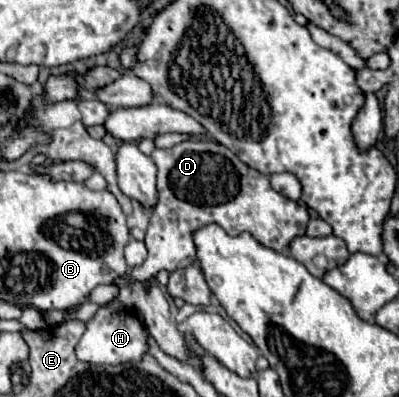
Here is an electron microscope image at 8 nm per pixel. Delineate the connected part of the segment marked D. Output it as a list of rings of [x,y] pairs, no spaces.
[[[193,138],[185,140],[181,144],[175,144],[171,148],[159,150],[155,148],[151,152],[151,160],[157,166],[157,190],[159,190],[159,202],[155,210],[151,212],[147,236],[145,236],[145,246],[149,250],[147,260],[141,266],[135,266],[129,270],[127,278],[133,282],[149,282],[153,280],[161,270],[175,272],[177,268],[187,268],[197,262],[195,254],[195,244],[193,244],[193,232],[197,228],[203,228],[207,224],[219,224],[227,234],[237,236],[241,232],[249,232],[257,242],[261,242],[267,248],[273,248],[277,252],[287,252],[289,244],[293,238],[303,236],[307,222],[309,222],[309,212],[303,202],[293,202],[287,196],[281,196],[275,192],[269,184],[269,176],[249,168],[243,164],[229,148],[221,146],[215,140],[209,138]]]

